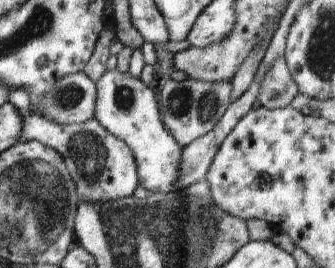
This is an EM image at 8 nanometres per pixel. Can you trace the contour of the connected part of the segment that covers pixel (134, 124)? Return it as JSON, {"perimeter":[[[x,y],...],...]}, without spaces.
{"perimeter":[[[116,69],[106,71],[95,85],[97,88],[95,119],[109,133],[119,137],[131,148],[138,165],[140,184],[149,192],[172,192],[172,184],[181,176],[181,172],[178,172],[180,144],[172,138],[173,134],[170,134],[163,124],[154,90],[146,88],[139,78],[131,76],[128,72],[125,74],[117,72]]]}

